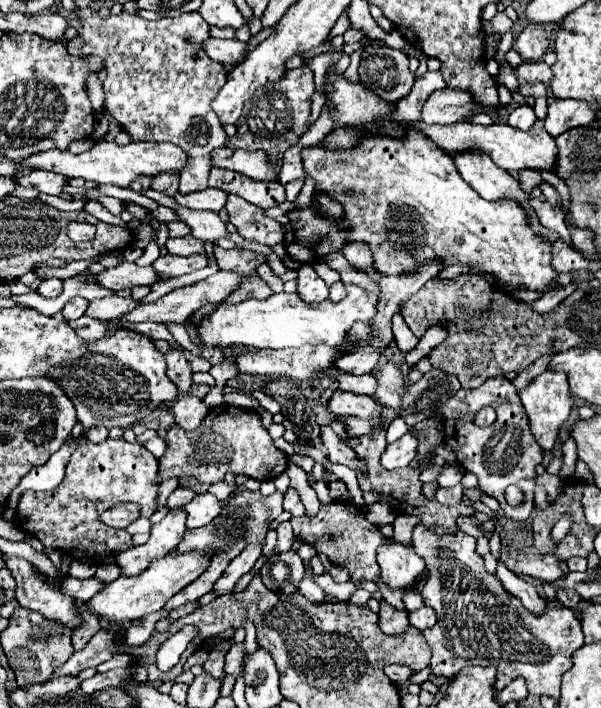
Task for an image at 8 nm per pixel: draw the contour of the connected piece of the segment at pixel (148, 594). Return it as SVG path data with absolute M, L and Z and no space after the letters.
M170 551L168 555L152 561L148 569L140 575L134 577L118 577L116 581L108 583L92 601L88 601L88 609L94 611L100 619L108 623L128 623L134 619L140 619L148 613L154 613L166 605L166 601L176 595L180 589L196 581L208 567L210 557L204 551L186 551L186 553L176 553Z

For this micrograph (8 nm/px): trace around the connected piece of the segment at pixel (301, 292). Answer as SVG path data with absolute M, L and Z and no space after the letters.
M302 265L298 269L298 297L306 303L320 303L328 299L328 287L326 283L316 275L316 271L310 265Z

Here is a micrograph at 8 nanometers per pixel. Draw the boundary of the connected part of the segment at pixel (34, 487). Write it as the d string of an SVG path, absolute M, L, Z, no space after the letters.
M62 445L60 451L56 451L56 453L48 459L46 465L32 469L32 473L28 473L28 475L18 483L18 487L10 493L6 507L8 507L8 509L16 509L20 497L22 497L26 491L50 491L50 489L58 487L58 485L62 483L62 477L64 477L66 459L68 459L68 455L74 451L74 447L76 447L76 445Z

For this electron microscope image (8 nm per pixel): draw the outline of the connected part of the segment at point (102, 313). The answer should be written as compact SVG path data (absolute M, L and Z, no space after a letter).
M110 295L110 297L104 297L104 299L90 301L86 315L96 317L100 321L116 321L116 317L122 317L124 313L128 313L128 309L134 309L138 305L140 305L140 301L136 301L132 297Z

